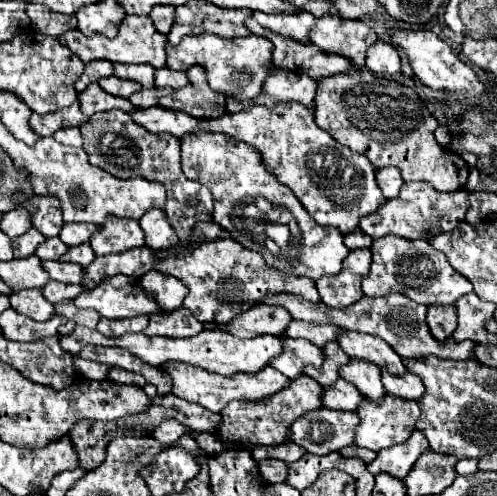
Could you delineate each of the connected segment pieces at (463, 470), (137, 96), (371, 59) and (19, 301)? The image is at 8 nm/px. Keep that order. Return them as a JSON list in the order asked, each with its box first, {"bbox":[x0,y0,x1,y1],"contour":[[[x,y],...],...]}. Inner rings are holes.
[{"bbox":[456,459,478,475],"contour":[[[460,459],[456,463],[456,471],[458,475],[470,475],[470,473],[476,473],[478,471],[478,461],[476,459]]]},{"bbox":[130,89,158,109],"contour":[[[142,89],[142,91],[138,91],[130,97],[130,103],[138,109],[152,107],[152,105],[158,103],[158,93],[156,93],[156,89]]]},{"bbox":[366,41,400,75],"contour":[[[384,41],[368,47],[366,69],[374,75],[396,75],[400,71],[400,57],[396,49]]]},{"bbox":[10,289,54,321],"contour":[[[22,289],[20,293],[10,293],[10,307],[34,321],[48,321],[54,315],[54,305],[44,299],[40,289]]]}]

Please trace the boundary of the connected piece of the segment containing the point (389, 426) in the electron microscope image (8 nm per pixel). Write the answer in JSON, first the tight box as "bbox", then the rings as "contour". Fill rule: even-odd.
{"bbox":[356,393,420,451],"contour":[[[384,393],[384,401],[368,401],[368,397],[364,397],[364,401],[360,401],[360,409],[356,409],[356,415],[360,417],[360,423],[356,427],[356,445],[372,449],[372,451],[380,451],[398,443],[408,441],[408,437],[414,431],[414,423],[420,417],[420,409],[414,401],[408,399],[400,399],[400,397],[392,397],[390,393]]]}

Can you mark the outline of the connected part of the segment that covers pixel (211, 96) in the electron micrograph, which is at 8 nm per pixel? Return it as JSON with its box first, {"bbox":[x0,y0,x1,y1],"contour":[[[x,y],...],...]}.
{"bbox":[160,65,226,119],"contour":[[[192,65],[192,69],[188,69],[186,75],[188,75],[188,85],[162,97],[160,105],[164,109],[190,113],[196,119],[222,117],[226,113],[226,97],[224,93],[216,93],[210,89],[204,69],[200,65]]]}

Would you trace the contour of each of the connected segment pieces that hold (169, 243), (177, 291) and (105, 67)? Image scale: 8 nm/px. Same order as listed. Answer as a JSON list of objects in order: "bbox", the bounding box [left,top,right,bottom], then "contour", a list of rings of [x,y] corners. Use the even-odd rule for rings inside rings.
[{"bbox":[140,209,178,251],"contour":[[[152,209],[148,211],[142,219],[140,225],[144,229],[146,235],[146,245],[154,251],[158,249],[170,249],[178,243],[176,231],[172,229],[172,225],[168,225],[168,219],[164,217],[162,209]]]},{"bbox":[140,271,188,311],"contour":[[[158,271],[144,273],[144,277],[140,279],[140,283],[144,285],[144,289],[148,293],[152,293],[156,297],[158,305],[164,307],[164,309],[168,309],[168,311],[180,309],[184,297],[188,293],[186,285],[180,279],[170,277],[170,275],[162,275]]]},{"bbox":[76,61,114,93],"contour":[[[90,61],[90,63],[86,63],[84,73],[76,81],[76,91],[82,93],[90,83],[96,83],[96,81],[112,75],[112,69],[114,69],[114,65],[110,61]]]}]

